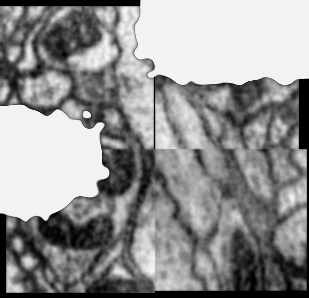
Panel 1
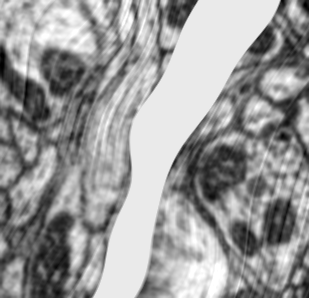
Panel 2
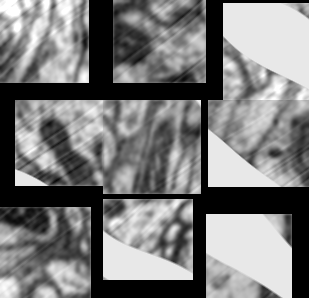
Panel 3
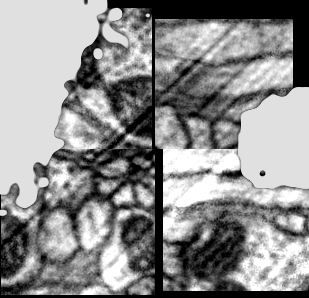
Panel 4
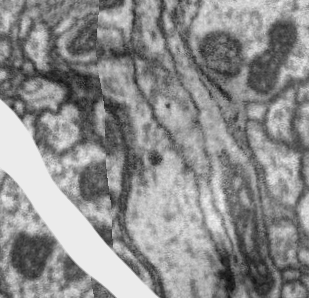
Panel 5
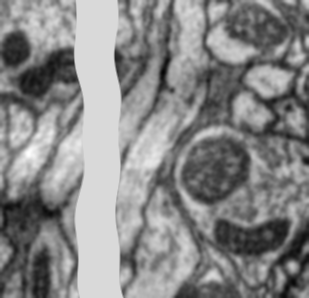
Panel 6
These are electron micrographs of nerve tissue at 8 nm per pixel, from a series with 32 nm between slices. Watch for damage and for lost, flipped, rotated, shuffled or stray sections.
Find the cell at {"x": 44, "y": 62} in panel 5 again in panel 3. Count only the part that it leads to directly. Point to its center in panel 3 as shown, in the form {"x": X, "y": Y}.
{"x": 72, "y": 212}

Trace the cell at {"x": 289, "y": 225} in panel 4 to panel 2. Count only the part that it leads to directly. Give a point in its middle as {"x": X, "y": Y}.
{"x": 101, "y": 9}

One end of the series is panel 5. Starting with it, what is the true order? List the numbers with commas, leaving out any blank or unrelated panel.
5, 3, 2, 1, 6, 4

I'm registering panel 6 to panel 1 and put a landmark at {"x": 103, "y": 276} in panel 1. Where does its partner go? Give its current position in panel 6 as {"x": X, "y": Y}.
{"x": 226, "y": 280}

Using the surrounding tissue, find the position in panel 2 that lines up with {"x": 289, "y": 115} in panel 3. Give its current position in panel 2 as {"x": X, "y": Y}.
{"x": 195, "y": 141}

